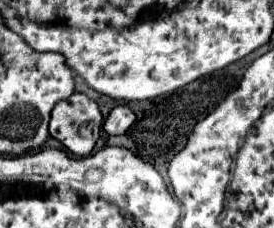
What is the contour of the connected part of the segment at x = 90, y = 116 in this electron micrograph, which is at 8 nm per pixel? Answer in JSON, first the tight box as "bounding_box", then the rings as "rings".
{"bounding_box":[49,92,101,156],"rings":[[[75,92],[53,108],[49,134],[75,156],[87,156],[99,140],[101,120],[99,106],[85,94]]]}

